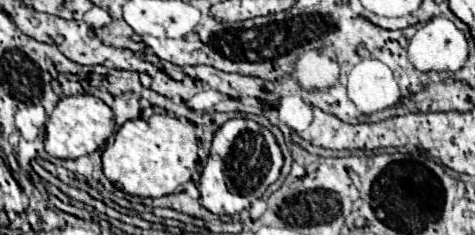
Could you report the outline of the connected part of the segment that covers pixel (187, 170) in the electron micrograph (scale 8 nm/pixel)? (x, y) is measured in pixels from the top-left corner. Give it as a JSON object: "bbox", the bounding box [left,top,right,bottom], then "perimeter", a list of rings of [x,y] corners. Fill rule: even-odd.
{"bbox":[102,115,198,197],"perimeter":[[[152,115],[150,119],[126,121],[114,141],[102,153],[102,171],[110,183],[128,195],[164,197],[192,179],[198,167],[198,139],[194,125],[186,119]]]}

